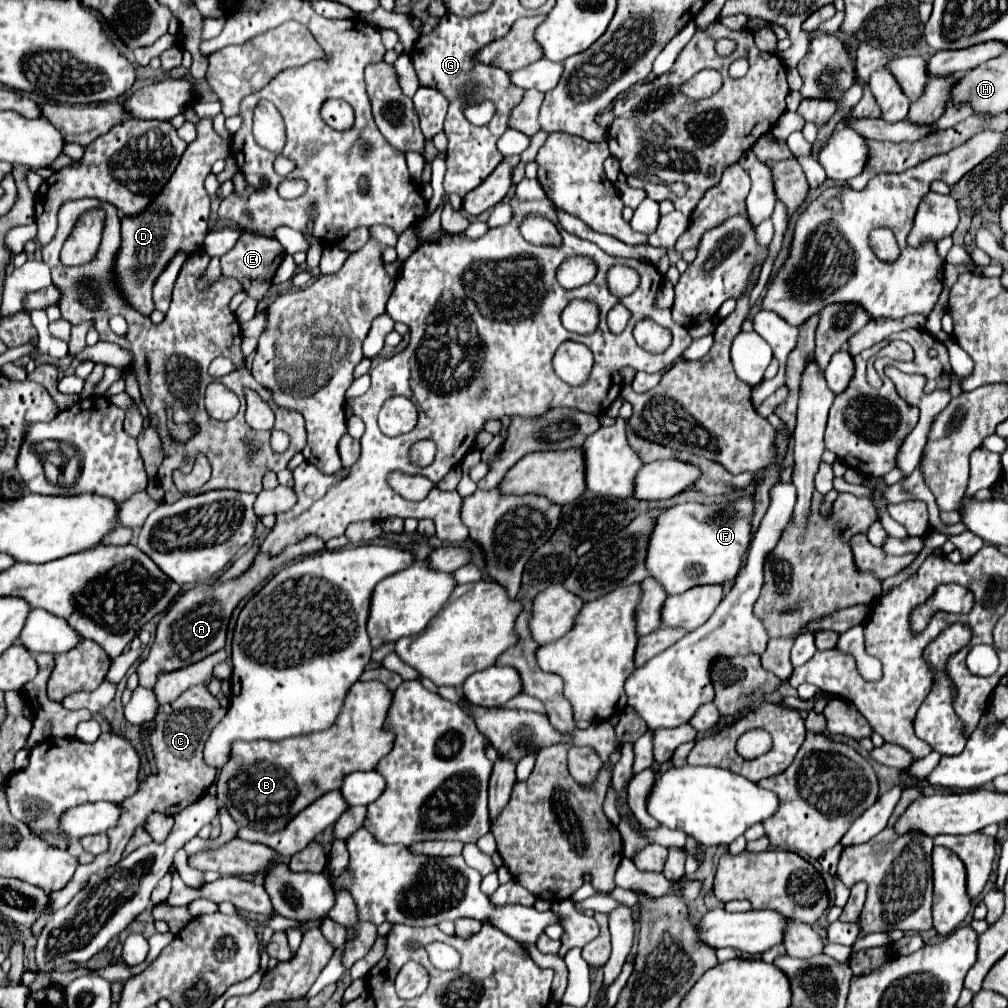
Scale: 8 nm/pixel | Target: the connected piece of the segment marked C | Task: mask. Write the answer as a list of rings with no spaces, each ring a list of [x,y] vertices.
[[[205,683],[193,685],[189,687],[183,695],[179,695],[173,703],[161,705],[155,713],[155,729],[149,733],[149,745],[153,749],[155,755],[155,763],[157,763],[157,773],[149,775],[147,781],[141,781],[137,787],[137,793],[123,799],[119,803],[121,807],[121,817],[117,821],[115,827],[111,827],[107,831],[109,837],[109,849],[103,851],[101,855],[95,857],[93,863],[89,865],[79,865],[73,879],[57,893],[51,895],[51,907],[53,913],[61,907],[65,907],[85,885],[91,873],[97,873],[99,869],[107,869],[115,863],[119,863],[121,853],[127,845],[127,841],[131,839],[135,827],[145,825],[145,819],[149,813],[153,811],[161,811],[167,815],[175,815],[179,811],[183,811],[187,805],[195,803],[199,797],[205,795],[205,791],[209,789],[209,785],[215,781],[217,771],[211,769],[205,761],[203,761],[203,745],[207,739],[207,733],[219,723],[219,719],[225,715],[227,711],[219,705],[219,701],[209,693]]]

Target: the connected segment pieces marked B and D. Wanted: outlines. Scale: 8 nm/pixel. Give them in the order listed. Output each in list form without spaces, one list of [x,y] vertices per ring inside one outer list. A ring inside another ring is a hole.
[[[357,681],[351,685],[337,721],[325,731],[287,737],[283,741],[235,741],[231,757],[217,777],[217,799],[239,825],[267,833],[283,829],[311,801],[317,801],[327,791],[341,789],[347,773],[373,771],[379,759],[391,751],[395,737],[383,733],[383,717],[389,703],[391,691],[385,685],[379,681]]]
[[[203,117],[197,123],[197,139],[193,143],[189,143],[189,147],[185,149],[175,173],[167,181],[167,185],[157,193],[157,197],[141,213],[131,215],[131,217],[123,217],[121,247],[119,247],[117,257],[115,257],[113,273],[115,273],[115,281],[119,281],[119,285],[121,285],[121,293],[123,293],[125,301],[129,305],[133,305],[139,313],[143,313],[143,315],[151,315],[153,313],[151,289],[153,289],[157,277],[163,273],[163,269],[169,265],[169,261],[177,253],[185,253],[189,257],[189,255],[193,255],[193,251],[197,251],[197,253],[203,251],[203,239],[205,239],[205,235],[209,231],[209,225],[207,225],[209,223],[209,195],[207,195],[203,183],[205,183],[205,177],[211,173],[213,163],[217,159],[227,157],[227,155],[229,155],[229,143],[215,133],[213,117]]]

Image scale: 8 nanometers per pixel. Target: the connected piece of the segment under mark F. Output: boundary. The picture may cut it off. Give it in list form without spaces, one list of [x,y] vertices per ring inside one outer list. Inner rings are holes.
[[[751,497],[713,505],[683,503],[661,511],[655,517],[655,527],[647,545],[645,567],[649,575],[663,585],[667,595],[679,595],[695,585],[721,585],[733,579],[741,565],[743,549],[747,549],[749,543],[751,513]]]

